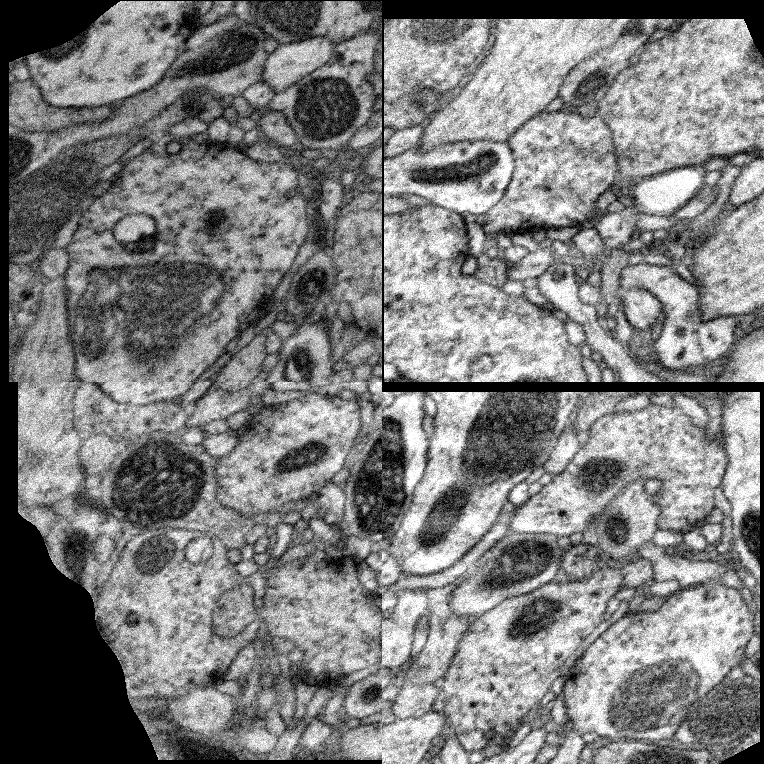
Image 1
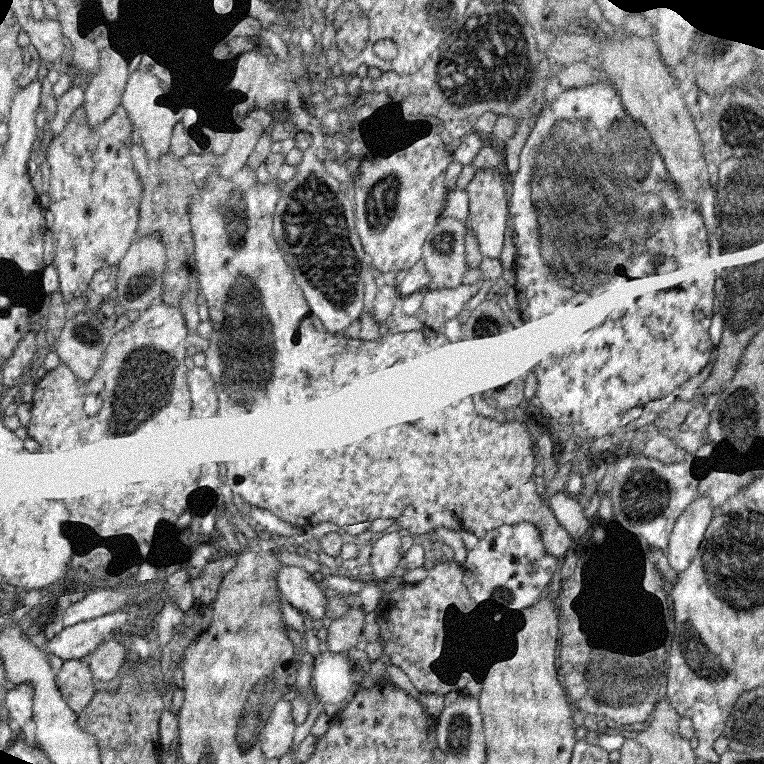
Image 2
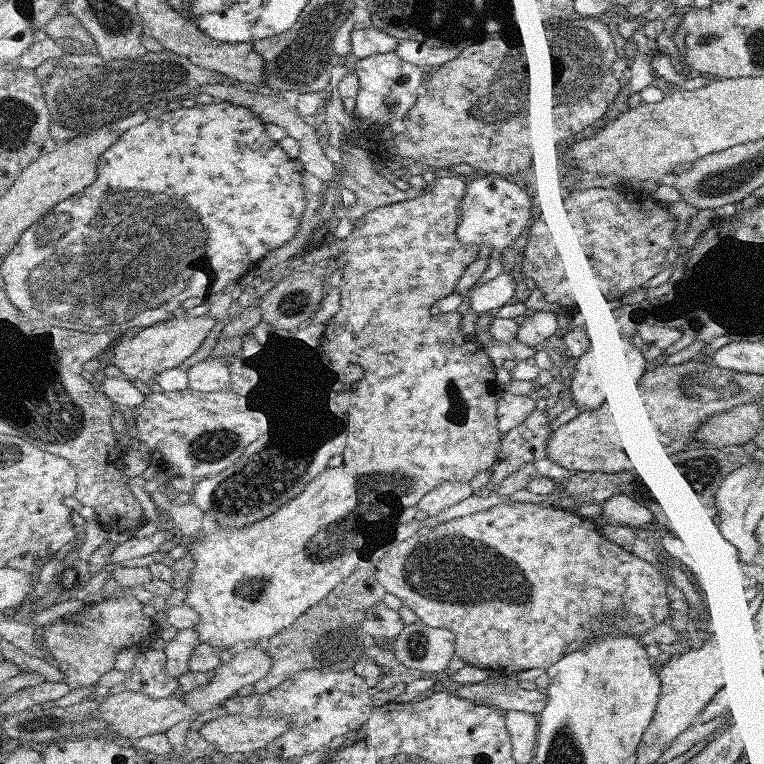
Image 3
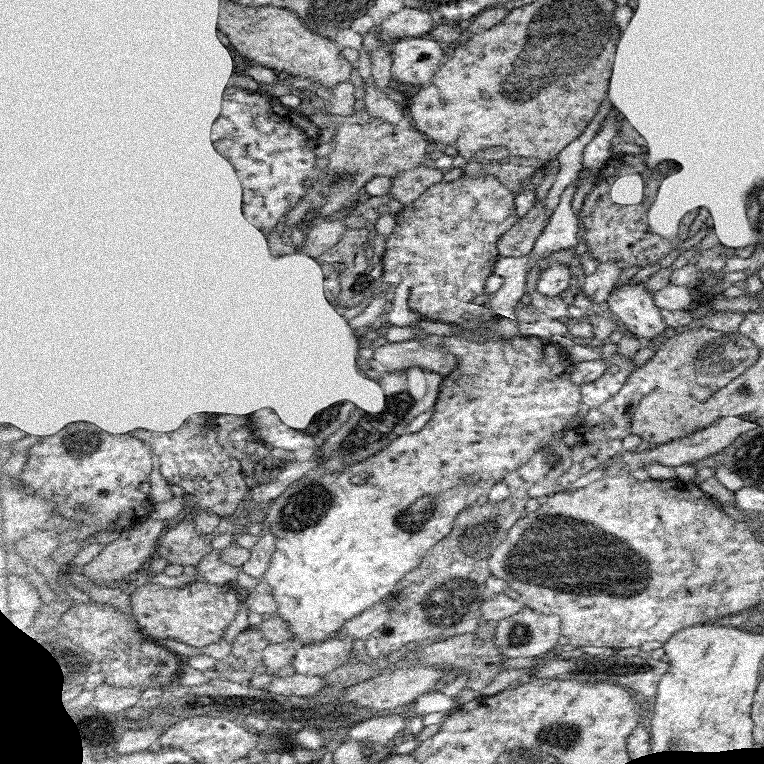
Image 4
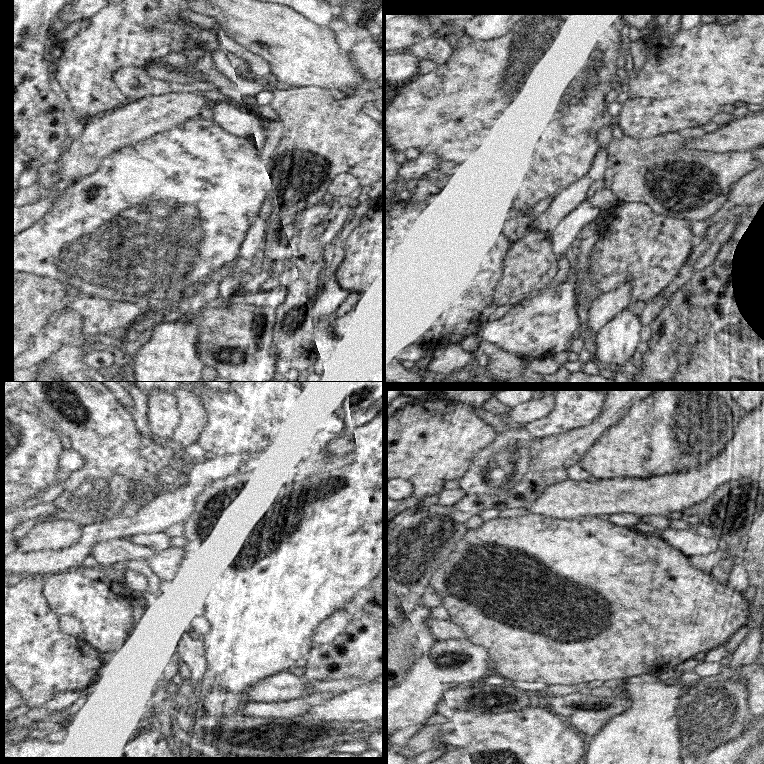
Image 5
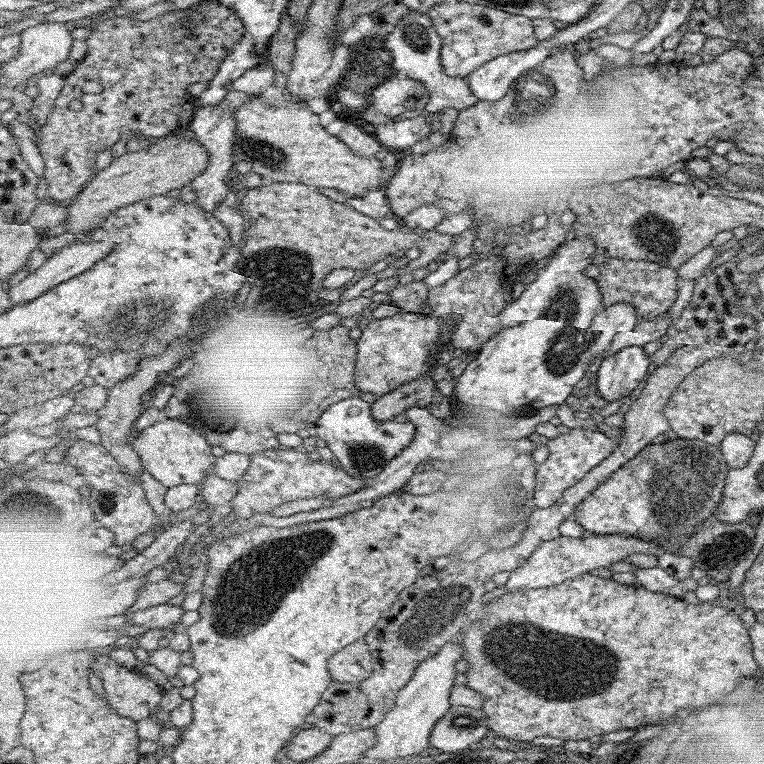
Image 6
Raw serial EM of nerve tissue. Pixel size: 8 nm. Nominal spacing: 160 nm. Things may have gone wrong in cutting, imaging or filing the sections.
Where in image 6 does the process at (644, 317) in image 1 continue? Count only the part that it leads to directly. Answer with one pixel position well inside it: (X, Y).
(621, 373)

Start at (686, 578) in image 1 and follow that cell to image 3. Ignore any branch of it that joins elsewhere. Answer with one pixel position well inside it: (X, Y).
(523, 725)

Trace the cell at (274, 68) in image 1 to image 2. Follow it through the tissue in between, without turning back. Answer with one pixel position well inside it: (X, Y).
(685, 536)

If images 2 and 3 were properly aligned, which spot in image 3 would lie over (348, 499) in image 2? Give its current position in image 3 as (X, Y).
(456, 365)

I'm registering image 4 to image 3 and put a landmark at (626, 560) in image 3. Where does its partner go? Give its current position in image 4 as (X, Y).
(721, 530)

